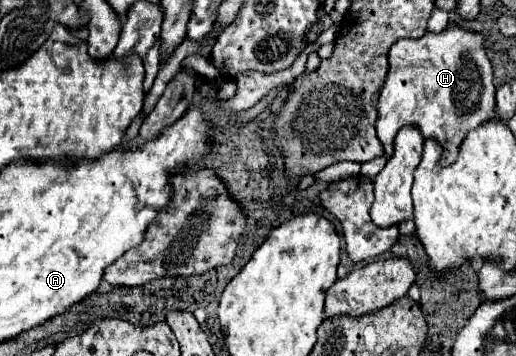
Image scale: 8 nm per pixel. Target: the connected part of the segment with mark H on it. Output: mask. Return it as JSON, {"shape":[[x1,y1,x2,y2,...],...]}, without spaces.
{"shape":[[448,25,440,33,428,31,420,39,400,39,390,49,390,69,388,79,382,87,380,99,378,99,378,123,376,133,384,145,386,157,392,153,392,143,404,125,416,125,422,135,434,137,442,143,444,155,442,165,450,165,458,157,458,147,466,133,484,121,492,119,496,115,496,101,494,101,494,83,492,83,492,65,486,55,486,37,482,33,476,33,472,29,464,29,462,25]]}

